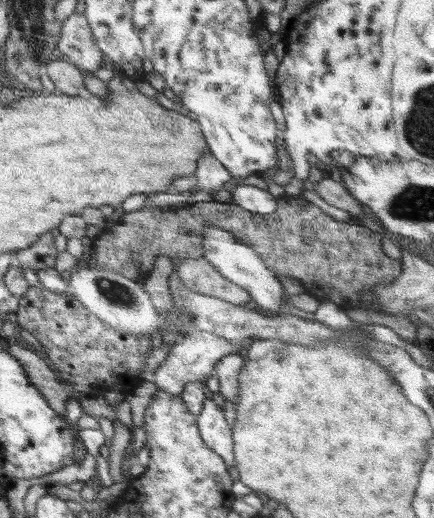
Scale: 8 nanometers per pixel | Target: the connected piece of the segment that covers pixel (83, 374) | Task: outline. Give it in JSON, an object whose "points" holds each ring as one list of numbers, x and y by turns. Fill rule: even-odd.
{"points":[[31,286,26,295,19,301,16,311,16,324,18,328,32,333,34,338,44,346,41,353,48,354,51,367,60,372,60,379,64,380,64,390,68,396,76,401,90,397,99,397,98,365,100,365,100,385,110,375,114,377,141,377,146,365,146,359,153,349,149,336,134,336,117,331,102,319,96,316,72,294,60,294,50,291,44,286]]}

